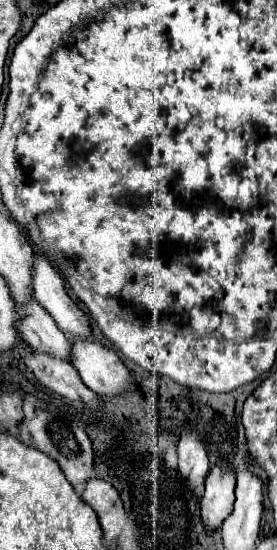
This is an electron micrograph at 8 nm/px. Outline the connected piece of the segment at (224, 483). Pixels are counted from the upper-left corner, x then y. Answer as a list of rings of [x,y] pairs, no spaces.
[[[214,466],[206,478],[206,492],[200,502],[200,516],[204,528],[218,530],[222,522],[230,516],[234,504],[234,486],[236,474],[232,470],[224,470]]]

